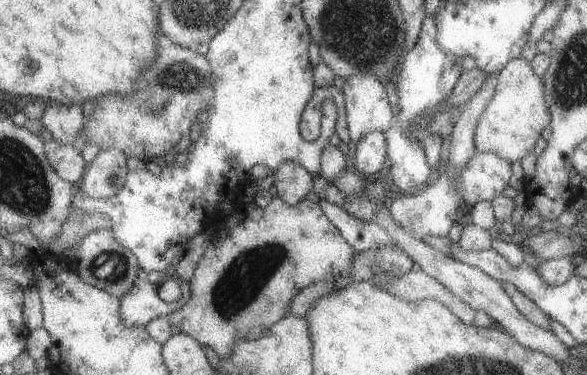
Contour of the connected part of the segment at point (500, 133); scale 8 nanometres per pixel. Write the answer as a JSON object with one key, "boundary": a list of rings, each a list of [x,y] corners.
{"boundary":[[[513,58],[497,74],[492,98],[480,115],[475,133],[474,146],[479,153],[494,153],[509,163],[521,161],[531,153],[550,124],[550,113],[543,96],[543,82],[532,70],[530,62]]]}

